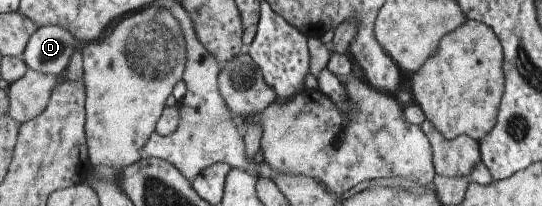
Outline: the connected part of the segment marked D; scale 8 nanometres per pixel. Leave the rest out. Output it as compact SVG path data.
M45 25L39 27L29 37L21 57L28 69L34 70L37 73L45 73L46 75L61 78L68 68L72 54L79 47L78 40L68 30L60 26Z

